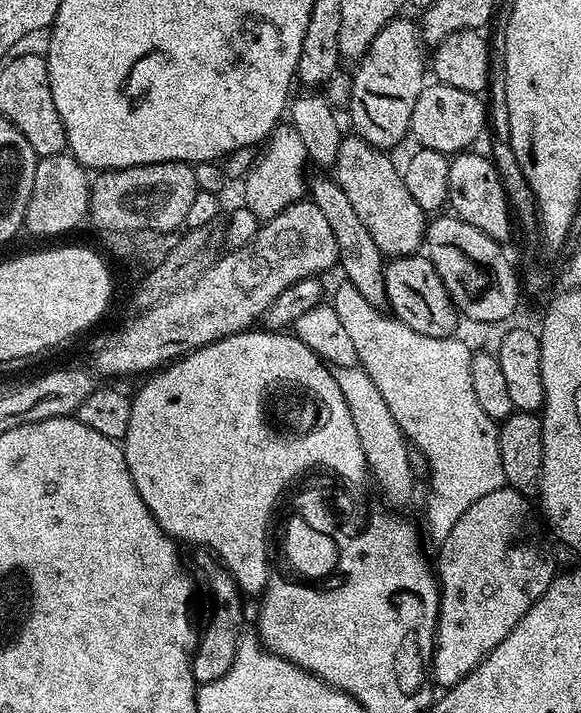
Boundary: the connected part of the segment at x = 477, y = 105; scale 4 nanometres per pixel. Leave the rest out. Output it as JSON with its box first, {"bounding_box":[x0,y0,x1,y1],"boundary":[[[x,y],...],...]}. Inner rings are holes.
{"bounding_box":[411,82,486,154],"boundary":[[[439,82],[425,83],[418,102],[414,102],[411,135],[422,148],[438,150],[445,154],[459,154],[471,149],[472,144],[486,132],[486,104],[477,93],[458,90],[458,86],[446,86]]]}

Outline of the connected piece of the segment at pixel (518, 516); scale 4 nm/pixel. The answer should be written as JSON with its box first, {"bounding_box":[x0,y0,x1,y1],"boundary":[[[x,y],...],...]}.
{"bounding_box":[430,486,558,689],"boundary":[[[505,486],[493,490],[491,494],[478,498],[478,502],[474,502],[474,506],[470,506],[470,510],[466,510],[466,514],[462,514],[462,518],[458,518],[458,522],[454,522],[454,530],[450,530],[450,534],[446,534],[446,538],[439,541],[440,557],[437,558],[436,564],[434,560],[434,572],[440,585],[440,613],[436,619],[436,640],[432,649],[430,676],[439,687],[441,684],[441,689],[451,688],[459,680],[466,678],[466,674],[470,674],[470,670],[479,666],[490,654],[490,650],[494,650],[494,646],[498,646],[498,642],[502,642],[502,638],[506,638],[506,634],[510,634],[510,630],[514,630],[514,626],[518,626],[518,622],[526,614],[526,610],[530,610],[530,606],[534,606],[534,602],[538,602],[538,598],[542,598],[542,594],[546,594],[550,582],[558,574],[556,560],[552,557],[552,548],[544,541],[545,529],[542,527],[538,516],[538,521],[536,521],[536,516],[532,513],[532,508],[528,504],[531,504],[529,497],[524,496],[521,492],[514,491],[510,487]]]}

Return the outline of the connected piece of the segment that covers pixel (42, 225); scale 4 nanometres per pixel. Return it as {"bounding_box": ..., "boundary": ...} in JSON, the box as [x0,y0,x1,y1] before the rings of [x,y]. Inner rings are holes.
{"bounding_box":[24,151,90,236],"boundary":[[[67,151],[41,156],[34,170],[34,190],[26,206],[24,228],[36,236],[60,236],[90,216],[90,176],[84,165]],[[88,175],[88,176],[87,176]]]}

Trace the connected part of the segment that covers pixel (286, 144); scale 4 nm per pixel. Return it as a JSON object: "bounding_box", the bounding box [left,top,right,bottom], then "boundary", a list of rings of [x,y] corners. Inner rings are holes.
{"bounding_box":[243,122,309,222],"boundary":[[[281,122],[272,130],[263,145],[264,153],[257,155],[252,161],[252,167],[244,173],[243,203],[262,222],[272,220],[282,210],[306,196],[306,176],[304,180],[304,164],[309,161],[308,151],[298,135],[298,130],[291,122]]]}

